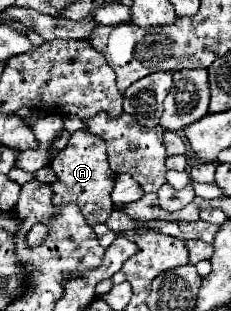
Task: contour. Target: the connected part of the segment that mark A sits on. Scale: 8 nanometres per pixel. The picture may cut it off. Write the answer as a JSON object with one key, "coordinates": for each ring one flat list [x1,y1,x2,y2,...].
{"coordinates":[[80,130,74,132,68,140,68,146,52,158,50,166,54,168,58,182,52,184,54,188,54,206,62,208,66,204,78,204,88,226,96,226,108,220,108,216,114,210,114,204,110,200,110,192,114,186,114,178,116,174,110,170,108,166,108,156,106,156,106,144,102,142,102,138]]}

